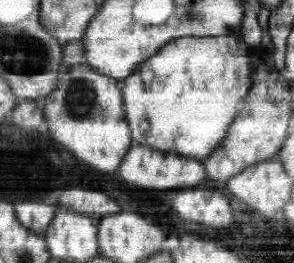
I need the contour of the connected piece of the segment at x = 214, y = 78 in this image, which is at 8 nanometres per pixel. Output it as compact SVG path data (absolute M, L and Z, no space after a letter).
M234 35L181 37L162 47L123 79L126 121L135 145L203 161L222 143L250 90L246 43Z

